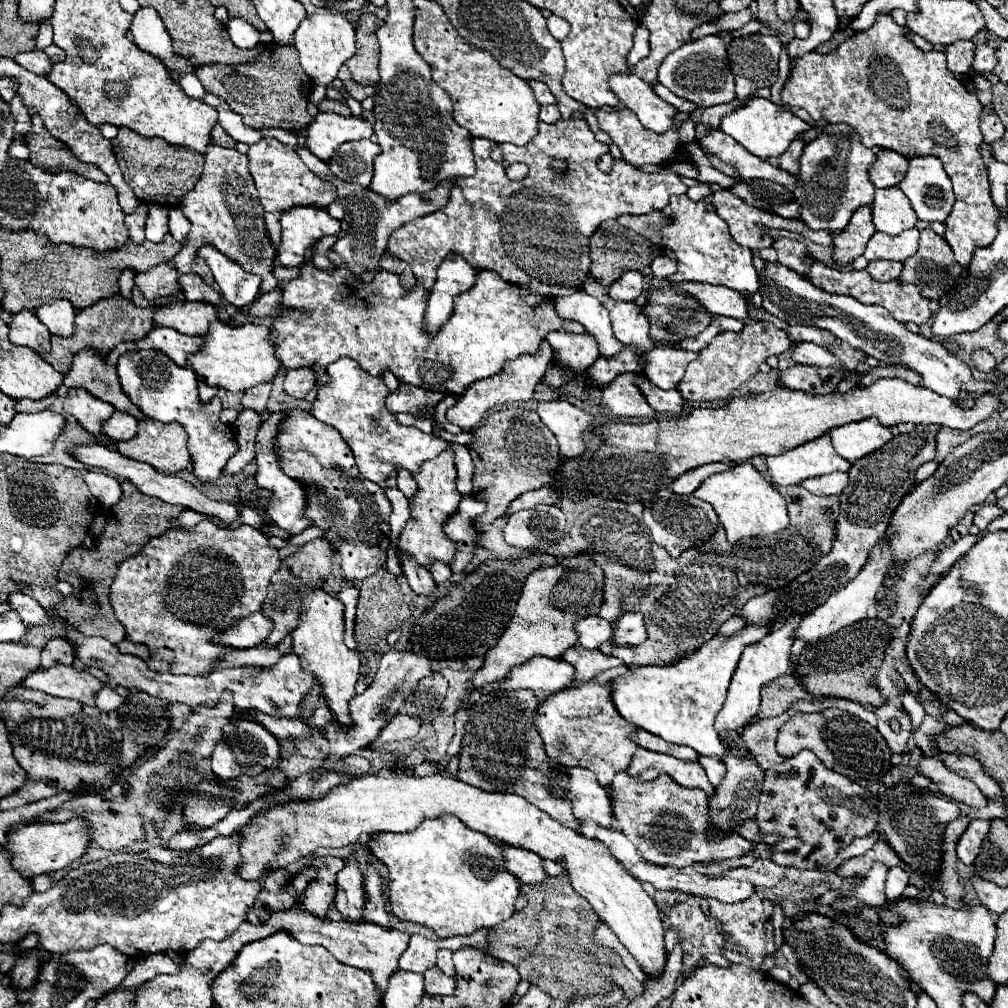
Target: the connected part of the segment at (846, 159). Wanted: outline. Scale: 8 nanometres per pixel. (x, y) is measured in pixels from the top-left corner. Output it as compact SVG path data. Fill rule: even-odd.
M845 123L823 127L819 137L805 145L799 161L801 171L793 197L801 203L801 219L809 229L843 231L857 207L873 203L875 187L869 181L869 165L875 161L875 153L859 141L853 127Z

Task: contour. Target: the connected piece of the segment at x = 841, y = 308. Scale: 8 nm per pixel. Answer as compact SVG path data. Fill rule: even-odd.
M765 263L765 271L759 283L761 283L759 293L763 297L763 307L775 317L783 319L789 325L813 325L829 329L841 341L849 343L853 349L859 349L885 365L907 365L923 375L921 379L923 387L929 387L945 397L959 399L959 391L965 389L969 391L969 397L961 401L963 407L971 407L973 399L979 397L979 393L995 389L995 381L989 379L975 381L969 365L955 359L941 343L933 343L917 333L911 333L905 325L897 323L891 317L891 313L885 311L885 307L881 305L865 305L849 295L833 295L821 291L819 287L813 287L813 283L803 279L803 275L783 267L781 263Z

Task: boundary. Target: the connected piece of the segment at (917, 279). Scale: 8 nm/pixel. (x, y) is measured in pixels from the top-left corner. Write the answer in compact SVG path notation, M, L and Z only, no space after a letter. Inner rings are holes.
M931 229L921 231L917 253L913 257L909 257L903 265L905 265L905 269L903 269L899 279L903 283L917 285L921 289L921 293L927 295L927 299L941 299L943 295L947 295L949 289L953 287L955 279L963 273L963 267L955 261L955 255L953 255L949 243L941 235L931 231Z

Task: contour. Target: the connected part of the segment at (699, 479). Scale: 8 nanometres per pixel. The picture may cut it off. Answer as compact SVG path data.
M709 463L709 465L695 467L695 469L683 473L679 479L675 479L673 485L671 485L671 489L673 489L673 493L689 495L689 493L693 493L705 479L709 479L711 475L729 471L729 469L735 467L735 465L737 465L737 463Z

